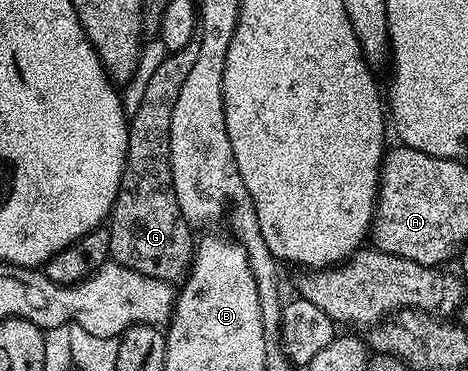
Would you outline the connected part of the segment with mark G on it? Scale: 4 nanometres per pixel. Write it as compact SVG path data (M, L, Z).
M194 38L182 50L168 52L165 60L153 70L144 84L144 93L136 104L136 113L131 113L128 125L128 152L124 155L124 169L120 179L120 189L116 201L112 203L112 211L106 221L110 234L109 257L115 263L126 266L143 276L176 282L192 267L194 251L193 229L188 219L178 206L178 198L172 189L172 163L168 157L168 135L170 122L174 114L174 102L178 102L178 93L182 91L182 82L186 82L186 74L190 74L198 59L199 39Z

